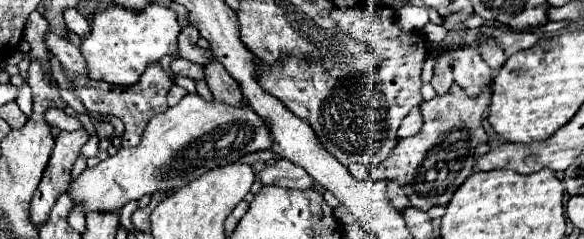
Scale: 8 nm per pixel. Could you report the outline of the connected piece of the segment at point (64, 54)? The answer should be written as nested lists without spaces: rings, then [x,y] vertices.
[[[47,31],[45,33],[45,43],[47,43],[49,51],[57,55],[57,59],[61,61],[61,65],[65,69],[71,69],[71,73],[75,73],[75,75],[85,75],[87,73],[85,65],[83,65],[83,55],[79,53],[79,47],[73,41],[65,39],[59,33]]]

